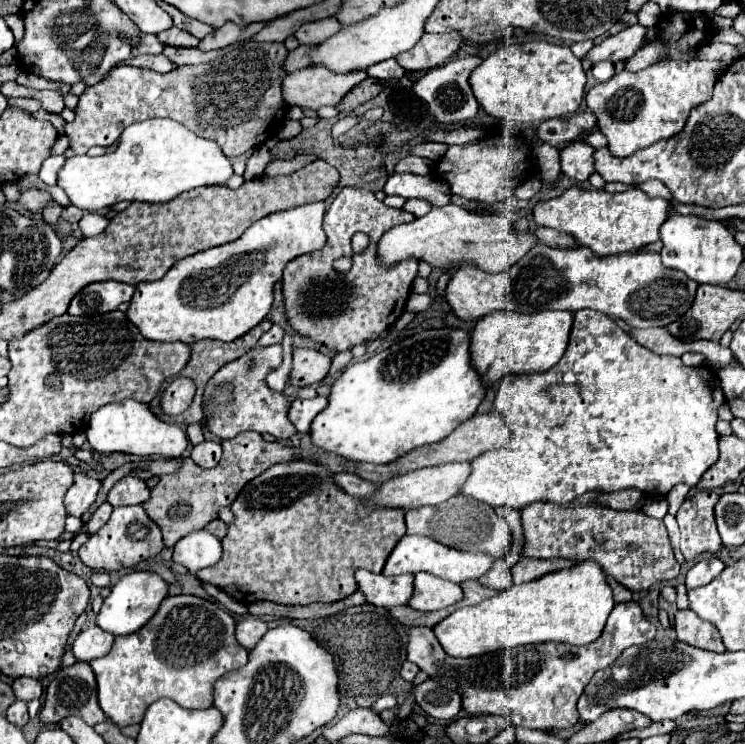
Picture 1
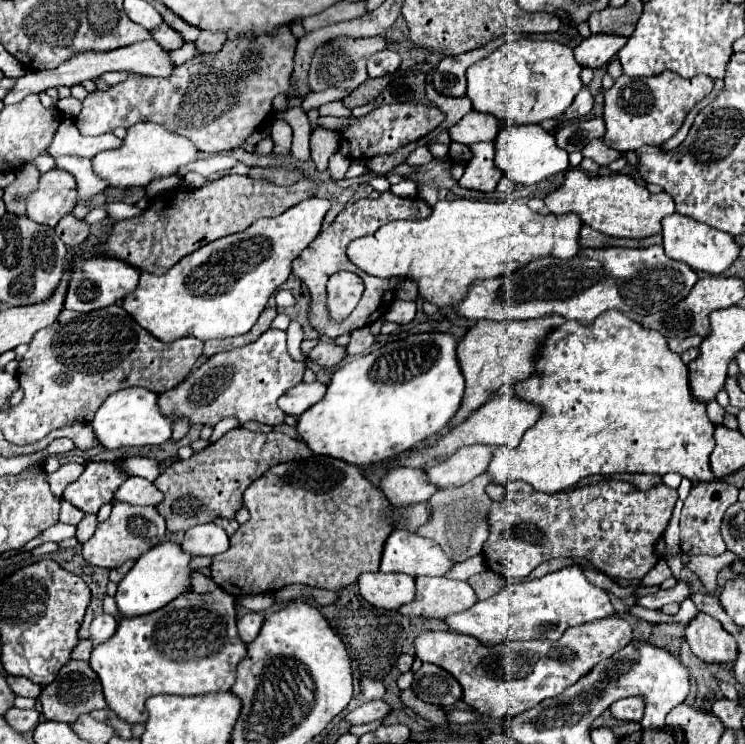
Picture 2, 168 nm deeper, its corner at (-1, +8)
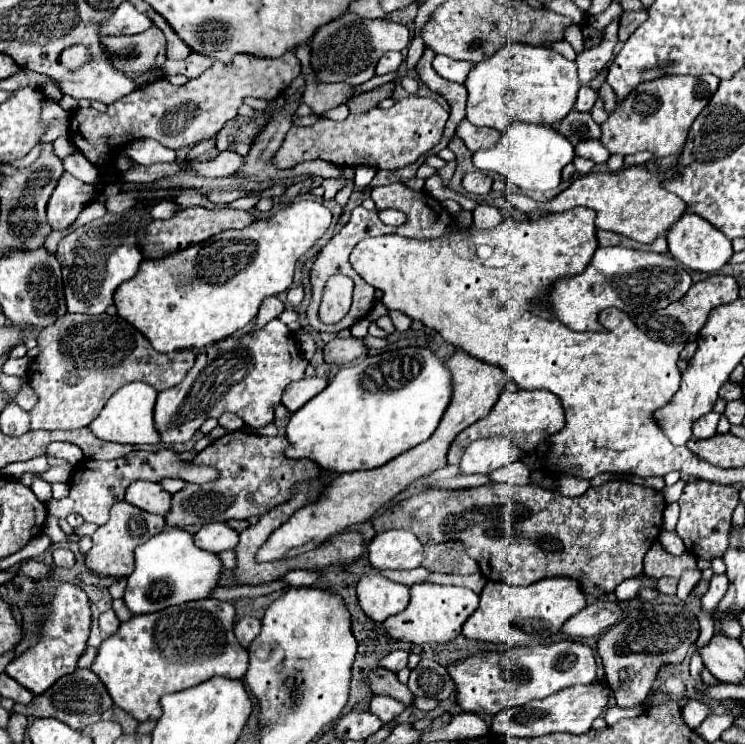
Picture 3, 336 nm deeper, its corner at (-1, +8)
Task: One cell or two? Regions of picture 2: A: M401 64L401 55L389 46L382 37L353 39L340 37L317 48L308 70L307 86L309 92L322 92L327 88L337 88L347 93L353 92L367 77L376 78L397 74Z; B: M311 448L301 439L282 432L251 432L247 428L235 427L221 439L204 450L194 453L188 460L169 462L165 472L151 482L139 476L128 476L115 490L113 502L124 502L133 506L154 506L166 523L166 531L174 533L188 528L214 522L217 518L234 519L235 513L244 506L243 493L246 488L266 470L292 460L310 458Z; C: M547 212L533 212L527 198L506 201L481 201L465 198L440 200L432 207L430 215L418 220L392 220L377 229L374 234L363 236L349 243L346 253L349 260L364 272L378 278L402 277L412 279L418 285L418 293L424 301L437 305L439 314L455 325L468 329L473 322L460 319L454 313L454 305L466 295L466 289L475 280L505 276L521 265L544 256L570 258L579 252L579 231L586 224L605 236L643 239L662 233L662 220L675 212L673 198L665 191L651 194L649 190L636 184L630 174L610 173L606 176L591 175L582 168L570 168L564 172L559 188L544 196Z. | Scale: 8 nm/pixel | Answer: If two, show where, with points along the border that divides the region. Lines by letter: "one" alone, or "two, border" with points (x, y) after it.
A: two, border (389, 46), (376, 51), (366, 61), (365, 67), (368, 76)
B: two, border (153, 482), (162, 496), (162, 500), (155, 506)
C: two, border (547, 212), (557, 215), (572, 212), (582, 223)

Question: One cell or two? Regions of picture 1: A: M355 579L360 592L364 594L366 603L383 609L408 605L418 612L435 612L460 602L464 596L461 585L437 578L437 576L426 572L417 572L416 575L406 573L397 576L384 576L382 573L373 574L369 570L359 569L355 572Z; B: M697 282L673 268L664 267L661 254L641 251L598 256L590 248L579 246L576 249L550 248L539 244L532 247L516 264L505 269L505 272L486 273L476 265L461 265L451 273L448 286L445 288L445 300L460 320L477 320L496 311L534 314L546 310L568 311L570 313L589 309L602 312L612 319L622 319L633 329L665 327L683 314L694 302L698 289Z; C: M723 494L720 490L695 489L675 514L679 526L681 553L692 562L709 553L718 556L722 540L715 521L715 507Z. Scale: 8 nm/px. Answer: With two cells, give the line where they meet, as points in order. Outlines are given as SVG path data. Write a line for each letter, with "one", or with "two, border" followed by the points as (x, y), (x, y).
A: two, border (415, 575), (413, 590), (407, 601), (408, 604)
B: one
C: one

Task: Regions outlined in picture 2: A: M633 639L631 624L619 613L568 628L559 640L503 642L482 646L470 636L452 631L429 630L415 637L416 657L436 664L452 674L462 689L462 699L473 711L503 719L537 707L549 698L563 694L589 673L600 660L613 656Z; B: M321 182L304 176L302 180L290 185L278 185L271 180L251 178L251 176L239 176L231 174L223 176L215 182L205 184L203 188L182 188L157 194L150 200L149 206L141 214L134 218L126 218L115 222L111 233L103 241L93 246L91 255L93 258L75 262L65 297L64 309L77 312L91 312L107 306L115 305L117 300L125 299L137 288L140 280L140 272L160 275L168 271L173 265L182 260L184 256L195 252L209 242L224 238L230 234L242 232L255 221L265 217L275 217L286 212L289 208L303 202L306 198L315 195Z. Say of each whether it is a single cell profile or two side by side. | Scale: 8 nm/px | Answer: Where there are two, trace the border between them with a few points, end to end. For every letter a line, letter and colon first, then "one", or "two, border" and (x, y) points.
A: one
B: two, border (94, 255), (111, 256), (124, 260), (140, 271)

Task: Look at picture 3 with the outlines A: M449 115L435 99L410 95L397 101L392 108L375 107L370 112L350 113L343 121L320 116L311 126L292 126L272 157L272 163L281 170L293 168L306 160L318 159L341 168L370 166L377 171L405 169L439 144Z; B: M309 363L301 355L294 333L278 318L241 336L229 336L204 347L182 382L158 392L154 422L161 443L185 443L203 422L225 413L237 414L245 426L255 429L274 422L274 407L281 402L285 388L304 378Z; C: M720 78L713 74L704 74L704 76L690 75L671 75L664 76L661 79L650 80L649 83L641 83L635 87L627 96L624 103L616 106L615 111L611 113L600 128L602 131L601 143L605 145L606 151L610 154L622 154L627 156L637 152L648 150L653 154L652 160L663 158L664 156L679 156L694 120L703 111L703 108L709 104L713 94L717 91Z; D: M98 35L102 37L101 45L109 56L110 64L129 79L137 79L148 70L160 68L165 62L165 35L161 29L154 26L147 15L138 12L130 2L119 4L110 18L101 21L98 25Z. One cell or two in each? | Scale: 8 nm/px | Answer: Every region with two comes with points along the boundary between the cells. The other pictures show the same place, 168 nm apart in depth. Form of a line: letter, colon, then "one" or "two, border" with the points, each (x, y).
A: one
B: one
C: one
D: two, border (153, 26), (151, 25), (141, 33), (132, 35), (121, 34), (102, 37)

